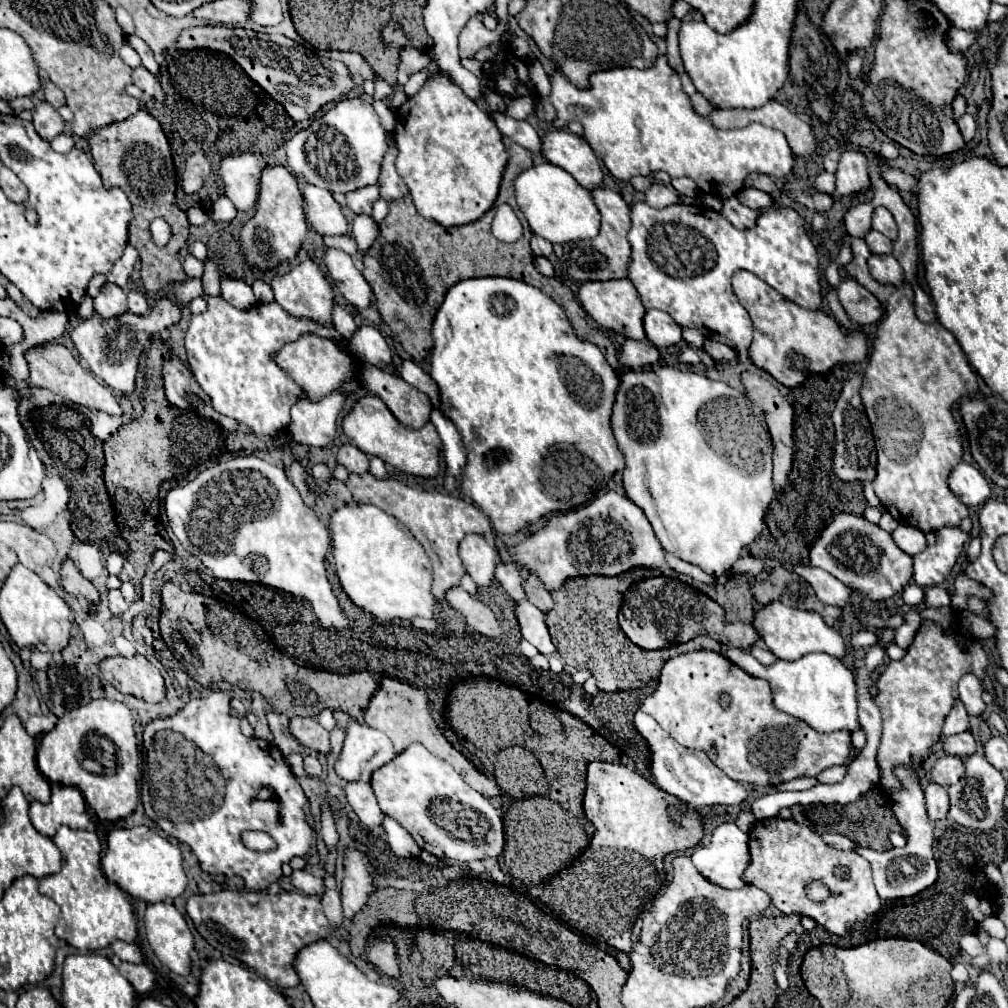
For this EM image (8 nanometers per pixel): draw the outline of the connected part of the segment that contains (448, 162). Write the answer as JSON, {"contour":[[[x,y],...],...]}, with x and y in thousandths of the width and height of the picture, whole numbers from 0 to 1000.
{"contour":[[[429,75],[415,93],[407,95],[405,101],[395,107],[391,135],[395,145],[395,173],[401,177],[411,196],[413,208],[421,216],[433,218],[442,226],[458,224],[474,218],[490,202],[498,179],[498,169],[504,159],[504,151],[498,143],[498,133],[494,131],[494,127],[490,127],[490,121],[482,115],[482,111],[478,111],[470,103],[470,99],[466,99],[452,83],[448,83],[444,75]]]}

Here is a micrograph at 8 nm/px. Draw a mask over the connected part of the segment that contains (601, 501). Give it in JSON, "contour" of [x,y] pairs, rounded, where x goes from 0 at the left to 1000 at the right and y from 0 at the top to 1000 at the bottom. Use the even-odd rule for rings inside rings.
{"contour":[[[603,486],[583,499],[583,502],[575,502],[563,510],[550,512],[542,524],[536,524],[526,534],[522,534],[518,540],[506,544],[506,552],[510,558],[518,560],[524,567],[530,567],[536,571],[540,581],[544,585],[556,583],[562,573],[577,571],[577,569],[595,569],[595,571],[611,571],[617,569],[629,562],[641,562],[641,563],[657,563],[659,562],[659,550],[657,542],[649,532],[649,526],[639,512],[639,508],[625,496],[620,490],[614,490]],[[595,516],[607,518],[609,522],[617,524],[623,530],[623,540],[597,540],[597,532],[587,532],[587,520],[593,520]]]}

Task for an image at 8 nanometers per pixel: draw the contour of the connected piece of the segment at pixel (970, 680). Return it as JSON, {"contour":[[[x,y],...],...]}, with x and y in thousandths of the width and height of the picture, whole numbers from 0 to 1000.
{"contour":[[[966,669],[954,671],[954,675],[950,678],[950,687],[961,709],[972,710],[977,705],[978,698],[974,693],[975,686],[970,679],[970,673]]]}

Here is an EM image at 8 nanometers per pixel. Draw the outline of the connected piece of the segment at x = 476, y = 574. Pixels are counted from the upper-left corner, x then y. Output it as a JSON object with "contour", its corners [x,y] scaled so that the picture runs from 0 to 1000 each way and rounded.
{"contour":[[[464,530],[456,538],[456,554],[462,567],[474,581],[486,581],[490,575],[492,546],[474,530]]]}

